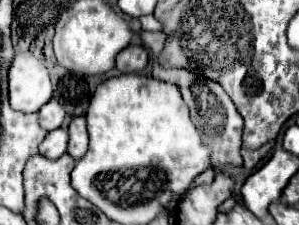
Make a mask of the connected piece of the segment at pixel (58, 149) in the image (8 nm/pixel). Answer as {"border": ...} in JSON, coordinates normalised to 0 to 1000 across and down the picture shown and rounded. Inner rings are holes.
{"border":[[[184,573],[157,591],[151,627],[137,636],[137,689],[157,707],[197,707],[224,671],[224,636],[231,636],[224,573]]]}

